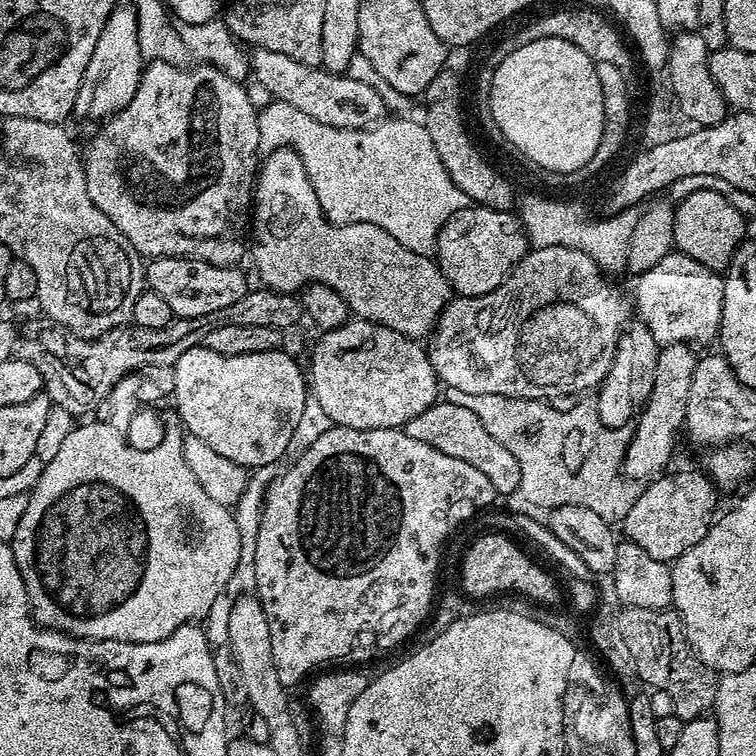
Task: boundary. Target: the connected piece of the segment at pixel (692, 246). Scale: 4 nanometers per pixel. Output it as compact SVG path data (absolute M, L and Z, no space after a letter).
M712 188L692 192L681 204L675 205L673 245L690 258L702 262L713 270L727 269L732 254L741 247L744 236L744 216L723 196Z

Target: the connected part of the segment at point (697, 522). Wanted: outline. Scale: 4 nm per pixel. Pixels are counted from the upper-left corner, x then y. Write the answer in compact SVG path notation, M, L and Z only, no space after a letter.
M676 472L673 476L657 475L647 485L649 488L645 487L641 491L634 506L630 506L628 513L623 516L623 535L642 546L642 550L646 550L650 558L665 562L675 562L686 550L690 550L690 546L702 542L717 515L718 489L711 476L700 472Z

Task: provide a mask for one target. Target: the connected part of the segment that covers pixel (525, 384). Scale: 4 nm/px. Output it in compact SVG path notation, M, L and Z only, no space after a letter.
M546 246L545 249L532 248L528 255L520 259L519 264L508 273L507 278L490 294L481 296L456 296L449 300L442 314L436 319L436 327L430 333L426 344L428 357L436 371L436 379L445 389L462 390L466 394L502 394L510 398L540 398L551 388L556 388L560 396L576 396L587 388L599 389L608 377L610 366L614 362L616 344L622 333L622 325L612 317L612 284L605 271L596 264L594 258L582 250L568 249L566 246Z

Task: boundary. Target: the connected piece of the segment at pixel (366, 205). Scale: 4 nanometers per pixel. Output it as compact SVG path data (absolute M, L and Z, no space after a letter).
M273 99L268 103L272 104L261 107L258 112L261 153L286 147L296 149L318 194L318 202L333 224L376 224L402 242L406 250L428 254L435 249L438 234L450 214L462 210L469 203L466 193L451 181L430 134L419 119L385 118L379 124L366 128L335 128L310 118L310 114L281 100Z

